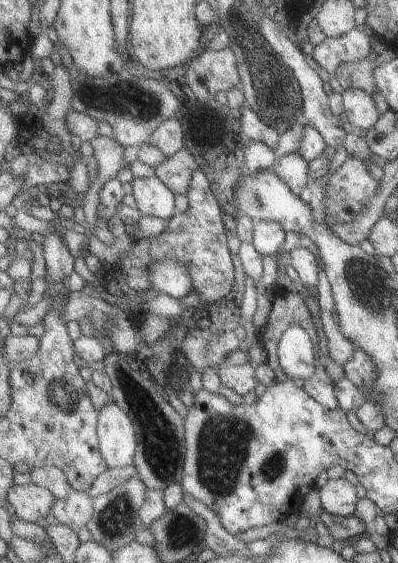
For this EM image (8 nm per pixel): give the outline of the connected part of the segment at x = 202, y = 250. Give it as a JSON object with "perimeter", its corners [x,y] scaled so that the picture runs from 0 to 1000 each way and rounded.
{"perimeter":[[[497,300],[477,321],[472,373],[422,391],[417,409],[394,421],[339,425],[319,456],[309,456],[312,478],[294,478],[319,488],[319,499],[347,520],[382,512],[382,471],[399,458],[417,456],[457,467],[480,494],[482,515],[495,517],[505,536],[543,536],[578,519],[588,504],[588,471],[578,439],[573,437],[575,409],[563,401],[558,375],[530,339],[515,307]]]}

